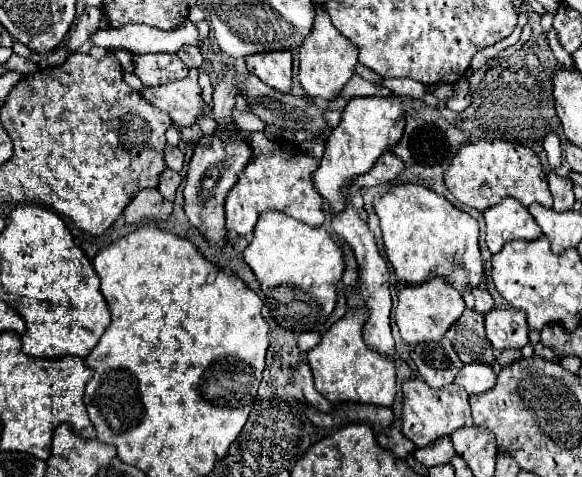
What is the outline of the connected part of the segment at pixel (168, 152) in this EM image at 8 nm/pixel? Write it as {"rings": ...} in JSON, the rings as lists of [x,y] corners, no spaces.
{"rings":[[[165,145],[165,165],[173,171],[181,171],[183,167],[183,153],[173,147],[173,145]]]}

